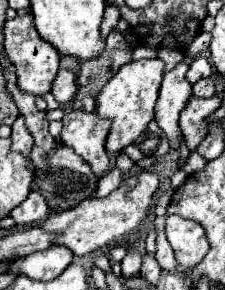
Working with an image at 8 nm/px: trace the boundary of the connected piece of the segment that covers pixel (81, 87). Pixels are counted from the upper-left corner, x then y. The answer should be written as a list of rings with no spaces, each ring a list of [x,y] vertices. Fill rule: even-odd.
[[[111,30],[111,34],[105,40],[105,50],[99,58],[87,60],[79,66],[77,72],[77,94],[71,102],[73,110],[81,112],[93,112],[95,110],[95,98],[99,90],[109,82],[109,78],[131,60],[133,50],[125,42],[123,34],[117,30]]]

